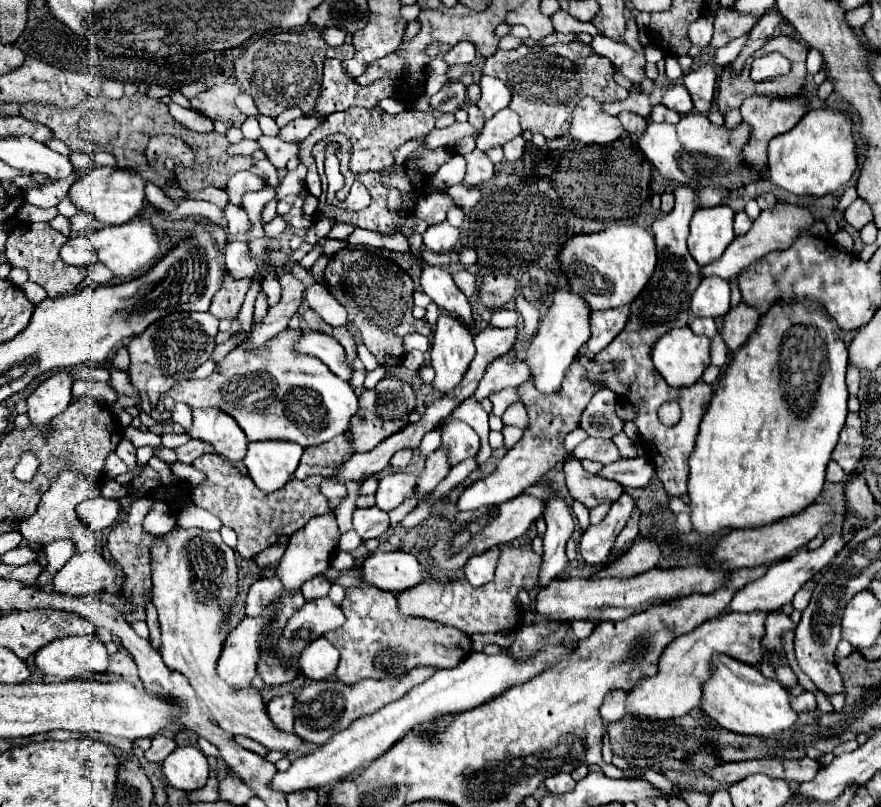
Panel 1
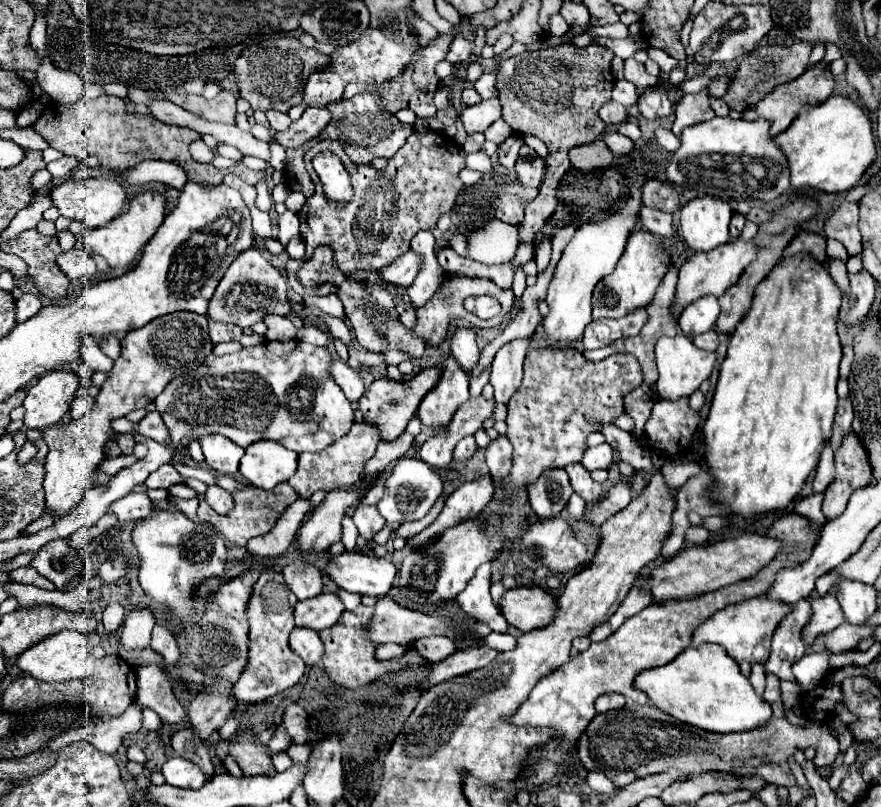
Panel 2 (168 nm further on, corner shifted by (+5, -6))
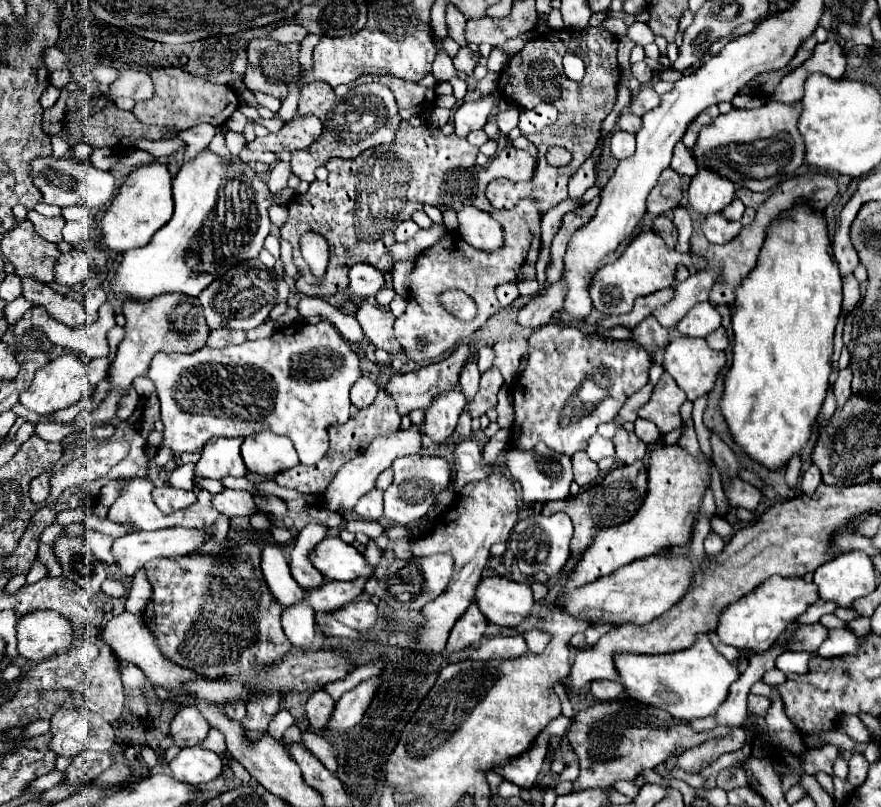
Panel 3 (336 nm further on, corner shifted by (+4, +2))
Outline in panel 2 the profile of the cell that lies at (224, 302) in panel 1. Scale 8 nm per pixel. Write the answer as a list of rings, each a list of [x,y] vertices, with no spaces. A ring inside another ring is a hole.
[[[208,319],[208,327],[210,327],[210,339],[212,339],[212,343],[232,341],[232,339],[238,339],[242,335],[240,327],[228,325],[228,323],[216,323],[214,319]]]

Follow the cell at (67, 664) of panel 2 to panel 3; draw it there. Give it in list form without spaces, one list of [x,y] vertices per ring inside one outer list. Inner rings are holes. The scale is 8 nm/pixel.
[[[33,611],[17,619],[17,651],[29,661],[45,661],[67,651],[75,639],[71,623],[55,611]]]

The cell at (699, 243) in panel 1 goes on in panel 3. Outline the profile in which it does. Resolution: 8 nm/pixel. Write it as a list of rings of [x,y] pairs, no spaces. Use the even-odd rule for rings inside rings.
[[[699,169],[691,179],[687,197],[691,211],[705,217],[707,213],[721,213],[735,199],[735,185],[721,175],[713,175],[713,171]]]

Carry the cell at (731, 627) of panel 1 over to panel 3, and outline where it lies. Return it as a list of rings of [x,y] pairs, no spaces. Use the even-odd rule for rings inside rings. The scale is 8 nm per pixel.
[[[771,577],[769,581],[765,581],[763,585],[759,585],[751,595],[745,595],[743,599],[739,599],[737,603],[729,605],[723,615],[721,621],[717,625],[717,635],[725,645],[733,645],[739,649],[749,649],[749,651],[767,651],[777,637],[785,631],[785,627],[789,623],[793,623],[797,619],[797,615],[803,615],[809,607],[809,603],[815,603],[819,599],[817,595],[817,585],[815,583],[807,583],[801,577]],[[761,625],[767,625],[771,629],[771,635],[767,637],[767,643],[759,643],[755,633]]]

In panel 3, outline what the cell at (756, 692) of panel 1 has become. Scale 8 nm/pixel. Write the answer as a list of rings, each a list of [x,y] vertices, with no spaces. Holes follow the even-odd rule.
[[[697,635],[697,641],[689,649],[677,653],[637,655],[617,651],[613,659],[629,699],[651,707],[659,707],[683,721],[713,715],[715,709],[725,701],[729,685],[739,677],[737,667],[713,649],[707,635]]]

